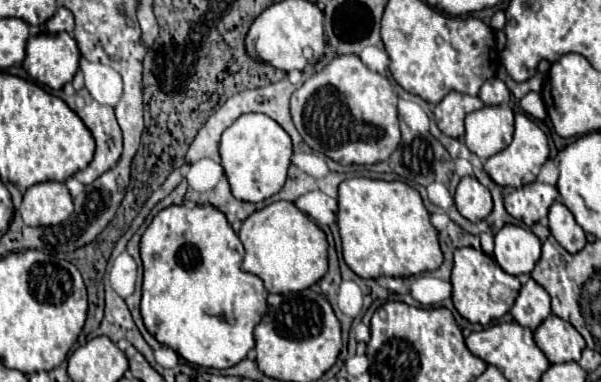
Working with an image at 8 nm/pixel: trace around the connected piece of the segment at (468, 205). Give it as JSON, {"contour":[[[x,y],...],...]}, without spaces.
{"contour":[[[466,176],[460,180],[456,188],[456,208],[470,222],[480,222],[492,212],[492,196],[488,188],[484,188],[474,176]]]}

